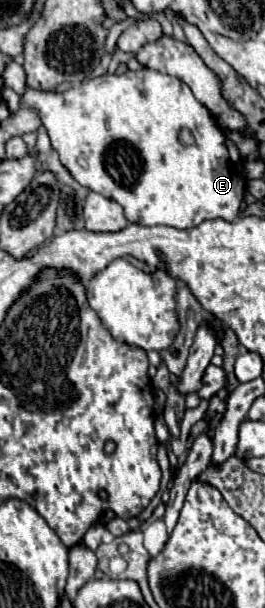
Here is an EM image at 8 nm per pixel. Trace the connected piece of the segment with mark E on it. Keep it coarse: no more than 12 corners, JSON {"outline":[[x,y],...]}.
{"outline":[[149,68],[25,86],[61,164],[143,226],[237,220],[243,162]]}

